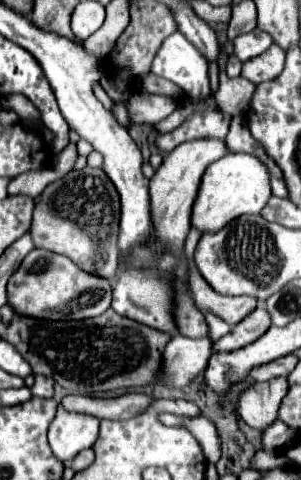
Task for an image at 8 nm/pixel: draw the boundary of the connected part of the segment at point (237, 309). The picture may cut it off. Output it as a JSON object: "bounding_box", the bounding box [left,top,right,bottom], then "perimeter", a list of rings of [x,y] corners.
{"bounding_box":[184,230,258,326],"perimeter":[[[190,230],[186,244],[184,244],[184,258],[186,258],[186,274],[188,274],[188,290],[194,298],[194,304],[200,312],[210,312],[218,318],[222,318],[224,322],[228,322],[230,326],[238,324],[238,320],[242,320],[242,316],[246,316],[246,312],[252,312],[254,306],[258,306],[258,300],[250,298],[250,296],[222,296],[218,292],[214,292],[210,288],[210,284],[206,284],[206,280],[200,276],[196,264],[194,264],[194,248],[200,240],[200,232],[198,230]]]}

